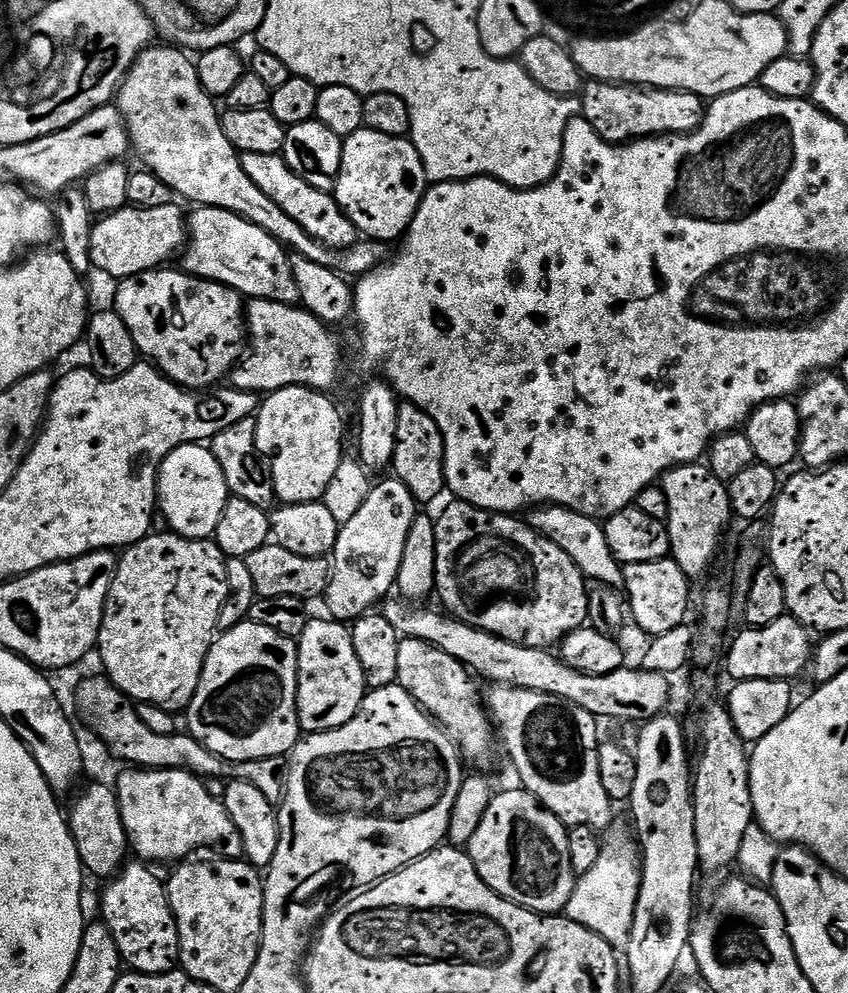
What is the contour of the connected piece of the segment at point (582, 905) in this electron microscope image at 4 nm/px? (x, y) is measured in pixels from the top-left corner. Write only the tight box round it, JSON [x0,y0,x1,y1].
[566,839,640,938]

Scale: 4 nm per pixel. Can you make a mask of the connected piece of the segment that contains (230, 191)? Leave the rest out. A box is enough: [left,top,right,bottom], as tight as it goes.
[118,46,389,278]

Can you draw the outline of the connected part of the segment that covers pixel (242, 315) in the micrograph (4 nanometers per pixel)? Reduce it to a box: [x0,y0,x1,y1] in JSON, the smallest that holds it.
[114,270,246,390]

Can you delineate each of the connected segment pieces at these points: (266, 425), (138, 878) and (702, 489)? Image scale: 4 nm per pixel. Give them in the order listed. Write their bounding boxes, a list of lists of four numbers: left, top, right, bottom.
[[256,387,344,505],[100,862,180,976],[663,462,734,578]]

